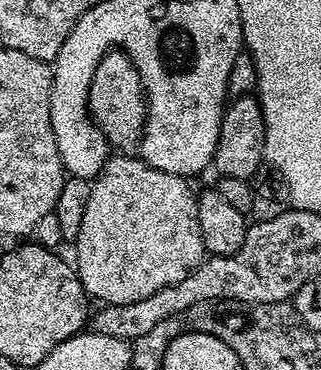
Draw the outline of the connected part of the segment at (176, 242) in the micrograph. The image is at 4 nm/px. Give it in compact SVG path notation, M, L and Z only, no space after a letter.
M126 154L115 155L107 163L91 183L88 210L84 210L84 222L76 241L76 271L87 297L94 299L95 296L103 305L140 302L142 298L180 282L202 263L204 249L198 225L198 202L186 184L189 183L183 177L151 168L145 160Z

